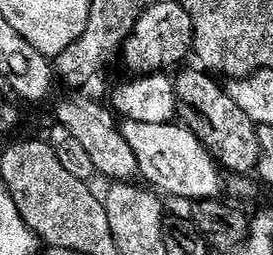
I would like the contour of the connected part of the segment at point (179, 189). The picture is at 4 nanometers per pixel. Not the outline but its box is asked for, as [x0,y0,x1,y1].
[121,121,221,201]

